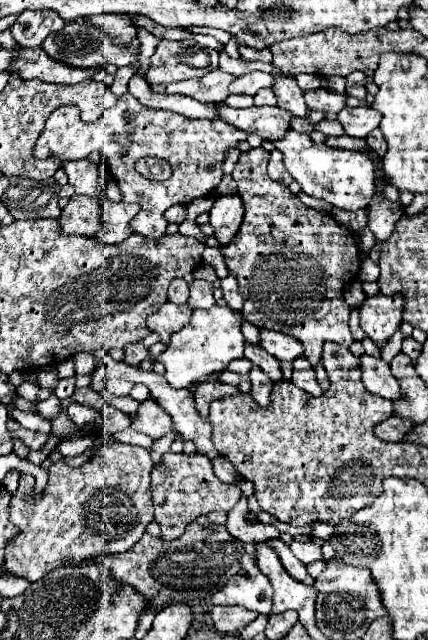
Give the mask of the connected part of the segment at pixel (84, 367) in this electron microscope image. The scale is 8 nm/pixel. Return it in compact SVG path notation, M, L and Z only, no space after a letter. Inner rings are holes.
M80 352L72 357L75 364L75 373L77 375L91 375L95 365L97 365L97 359L89 352Z

